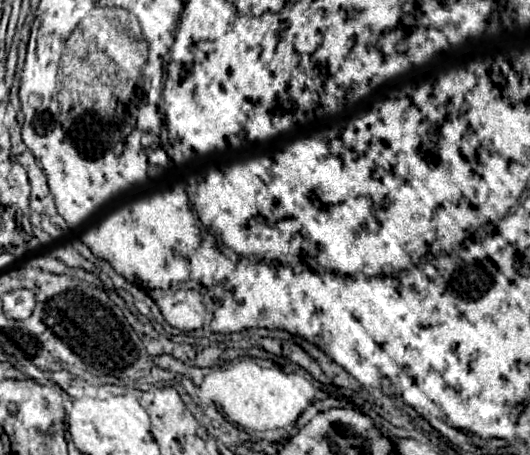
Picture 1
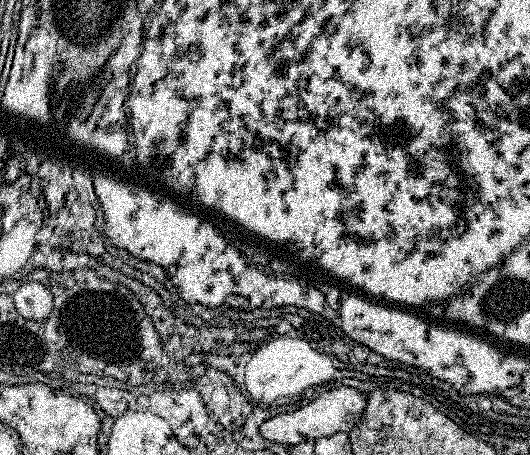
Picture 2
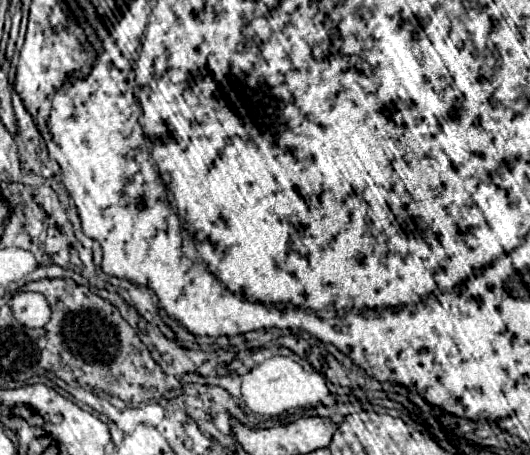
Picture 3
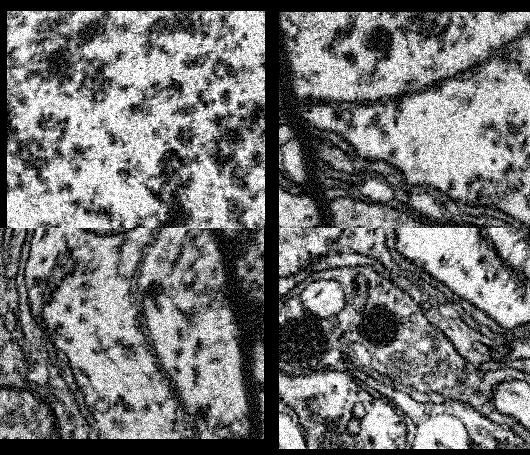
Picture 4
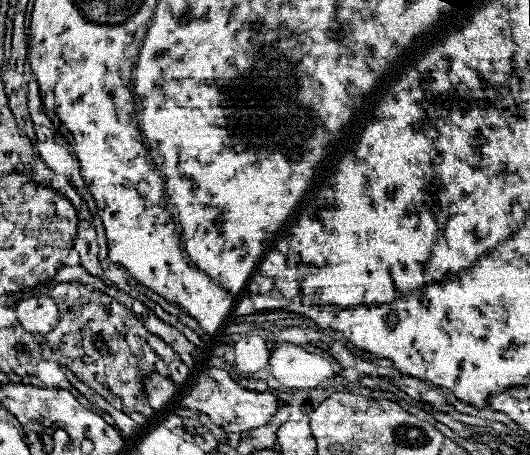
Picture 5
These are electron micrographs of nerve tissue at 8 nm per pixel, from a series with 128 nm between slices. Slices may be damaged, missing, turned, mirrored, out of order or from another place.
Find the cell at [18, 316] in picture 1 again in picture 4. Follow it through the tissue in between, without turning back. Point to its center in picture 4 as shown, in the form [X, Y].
[324, 299]

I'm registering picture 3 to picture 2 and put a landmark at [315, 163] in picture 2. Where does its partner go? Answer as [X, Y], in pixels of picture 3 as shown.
[325, 142]

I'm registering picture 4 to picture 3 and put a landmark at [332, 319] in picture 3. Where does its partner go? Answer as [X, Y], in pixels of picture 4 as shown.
[322, 108]

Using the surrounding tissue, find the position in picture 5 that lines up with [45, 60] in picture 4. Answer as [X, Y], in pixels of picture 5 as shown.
[338, 62]

